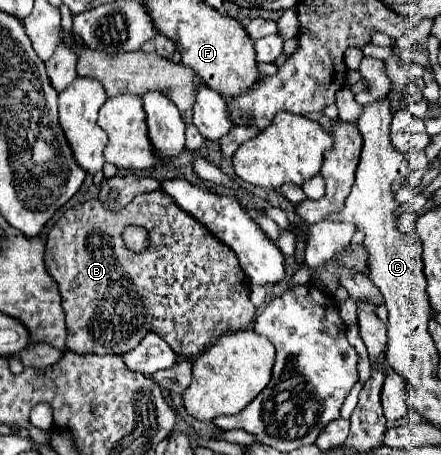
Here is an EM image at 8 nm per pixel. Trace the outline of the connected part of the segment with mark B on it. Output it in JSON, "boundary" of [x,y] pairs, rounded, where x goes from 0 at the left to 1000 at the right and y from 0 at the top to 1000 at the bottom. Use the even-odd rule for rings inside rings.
{"boundary":[[[356,415],[342,424],[320,424],[311,429],[297,451],[283,451],[274,464],[247,464],[229,451],[224,437],[206,437],[179,455],[166,455],[156,464],[143,468],[143,477],[134,477],[125,486],[125,495],[116,499],[111,516],[107,516],[107,538],[102,538],[102,587],[111,596],[111,604],[129,618],[134,626],[134,644],[138,644],[138,670],[147,684],[147,710],[152,710],[152,767],[161,767],[166,776],[193,780],[193,776],[215,776],[215,780],[279,780],[288,771],[297,771],[302,763],[315,758],[315,749],[333,736],[333,732],[356,732],[370,749],[379,749],[379,758],[388,758],[388,767],[397,767],[406,780],[415,785],[433,785],[456,776],[460,767],[469,767],[483,749],[492,749],[501,736],[515,732],[533,732],[542,723],[560,723],[560,714],[578,701],[578,670],[565,662],[565,613],[556,609],[551,591],[542,587],[542,574],[533,565],[533,556],[506,538],[492,521],[483,521],[447,481],[438,481],[429,468],[420,468],[410,455],[401,455],[401,446],[392,442],[392,433],[383,433],[383,424]],[[288,495],[311,495],[324,499],[338,516],[338,538],[329,552],[320,556],[302,556],[283,543],[279,530],[279,508]]]}

